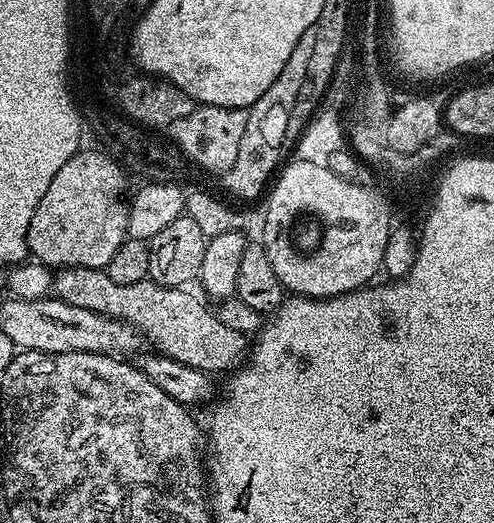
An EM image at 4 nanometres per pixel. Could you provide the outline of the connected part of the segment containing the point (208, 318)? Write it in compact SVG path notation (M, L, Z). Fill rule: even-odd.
M64 268L55 275L53 295L59 300L68 302L68 306L80 306L83 310L92 310L96 314L104 314L108 318L116 318L131 324L145 336L149 343L151 340L158 347L155 349L161 355L207 374L233 373L248 355L247 337L226 326L221 321L219 313L205 304L207 303L205 299L197 300L186 288L160 286L155 280L149 278L132 282L132 286L120 286L117 282L112 282L112 278L108 278L108 274L101 268Z

